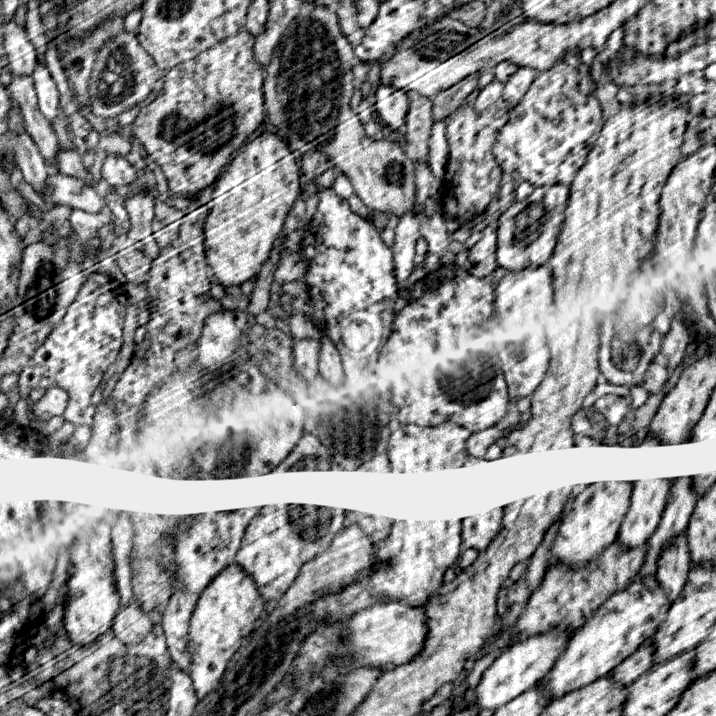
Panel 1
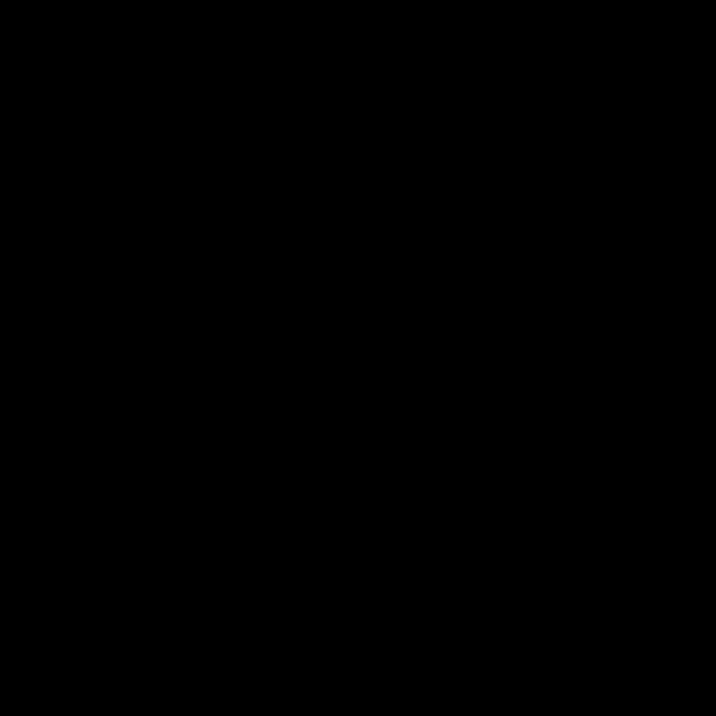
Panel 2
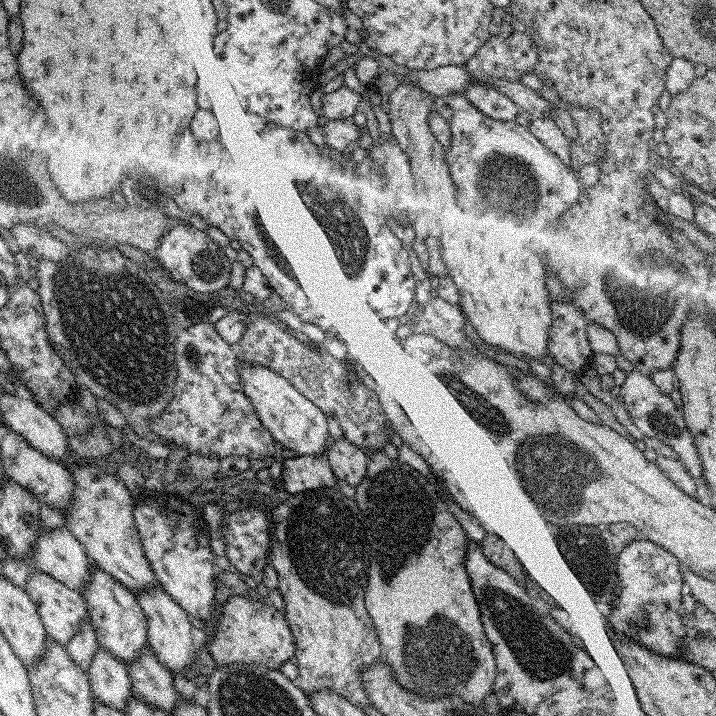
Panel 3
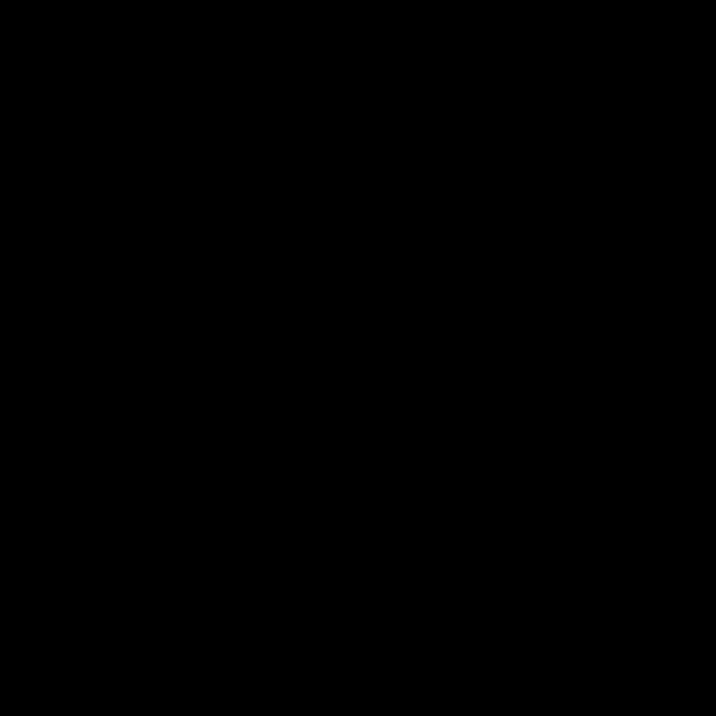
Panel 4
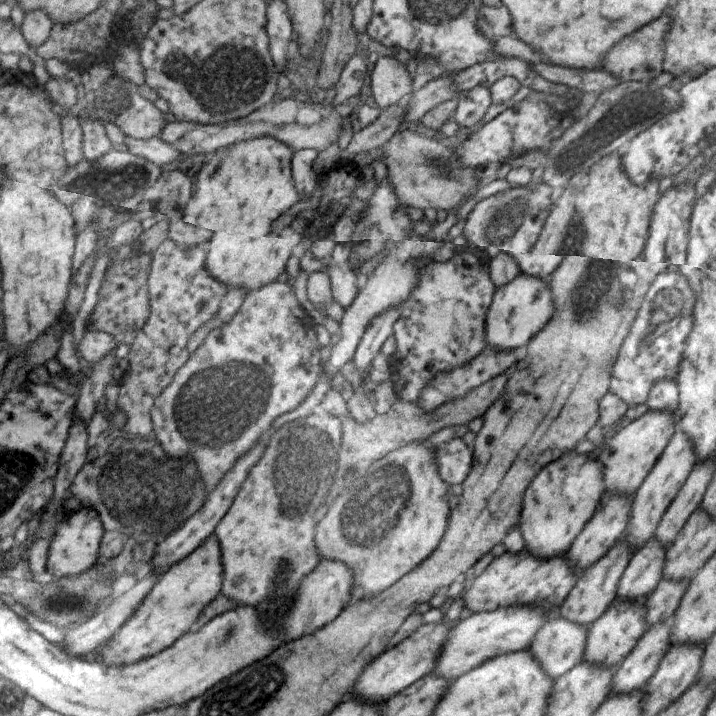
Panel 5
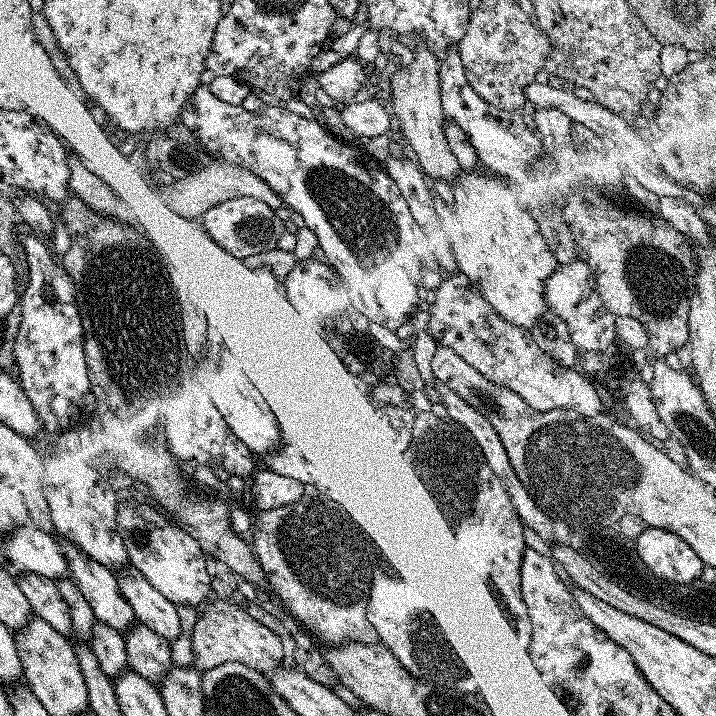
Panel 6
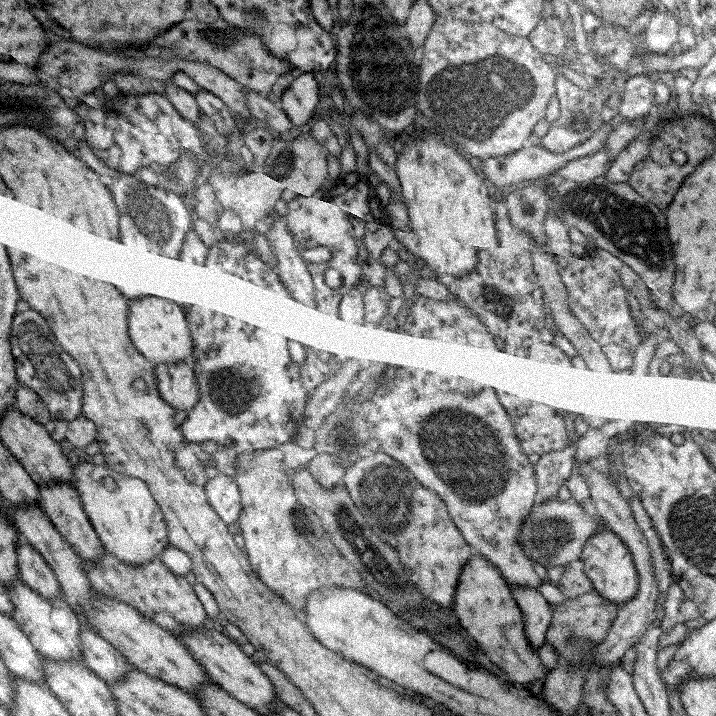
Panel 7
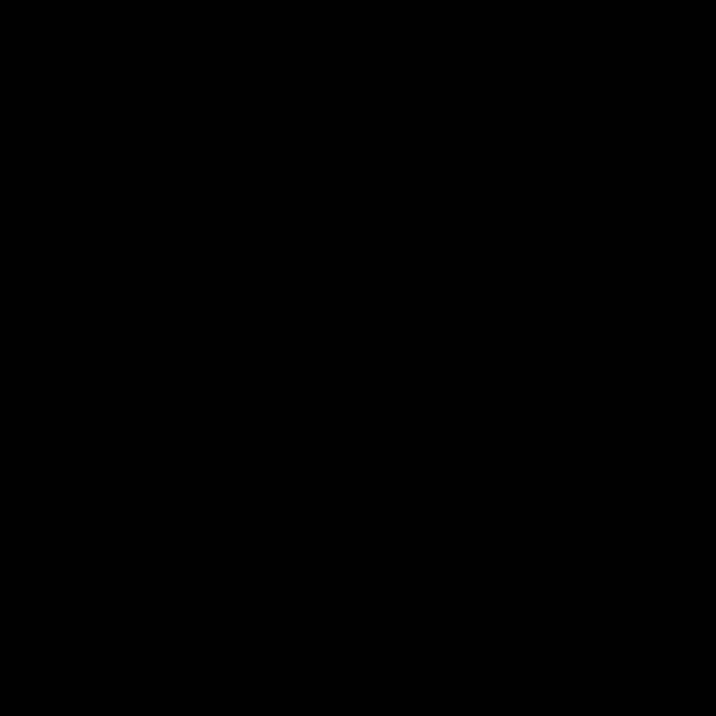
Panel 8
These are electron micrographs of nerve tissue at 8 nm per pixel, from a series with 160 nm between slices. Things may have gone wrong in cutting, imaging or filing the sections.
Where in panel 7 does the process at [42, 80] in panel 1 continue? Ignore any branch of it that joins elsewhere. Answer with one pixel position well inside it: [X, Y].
[637, 96]

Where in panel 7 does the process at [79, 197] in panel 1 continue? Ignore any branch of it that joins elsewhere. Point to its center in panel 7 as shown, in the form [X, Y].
[594, 165]

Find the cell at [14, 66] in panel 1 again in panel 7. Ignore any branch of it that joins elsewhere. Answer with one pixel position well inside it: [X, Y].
[660, 31]

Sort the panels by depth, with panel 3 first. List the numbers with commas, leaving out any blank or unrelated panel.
3, 6, 5, 7, 1

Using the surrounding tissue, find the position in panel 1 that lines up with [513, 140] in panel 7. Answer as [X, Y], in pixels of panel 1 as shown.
[179, 171]

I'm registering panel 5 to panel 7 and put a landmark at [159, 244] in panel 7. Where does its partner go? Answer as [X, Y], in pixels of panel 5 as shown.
[508, 234]

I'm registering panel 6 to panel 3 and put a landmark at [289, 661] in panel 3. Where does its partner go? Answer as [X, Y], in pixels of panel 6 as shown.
[290, 671]

